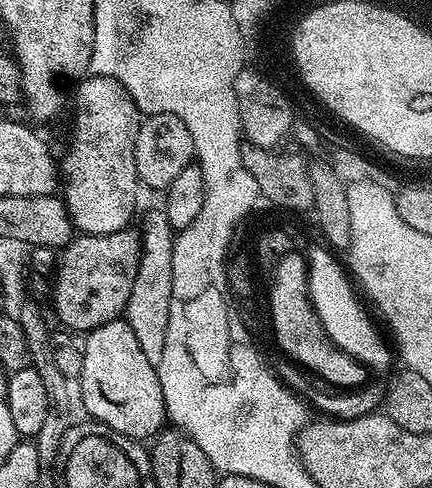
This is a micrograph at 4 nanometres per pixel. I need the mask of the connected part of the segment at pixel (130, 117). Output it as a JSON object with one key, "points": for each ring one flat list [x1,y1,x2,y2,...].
{"points":[[90,74,77,88,78,97,72,100,74,137,66,157,60,160,64,188,66,184,66,212,79,233,88,236,116,234,116,230,131,227,130,219,138,208,140,181,134,147,140,113,128,90,113,78]]}

